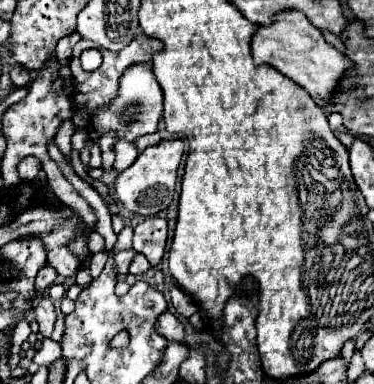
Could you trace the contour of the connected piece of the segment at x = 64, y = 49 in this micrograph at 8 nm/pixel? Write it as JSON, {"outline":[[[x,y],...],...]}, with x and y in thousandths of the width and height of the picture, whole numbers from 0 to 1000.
{"outline":[[[201,83],[198,89],[176,94],[155,107],[147,135],[158,161],[166,169],[179,169],[184,164],[179,156],[193,146],[193,128],[214,102],[217,96],[211,89]]]}

